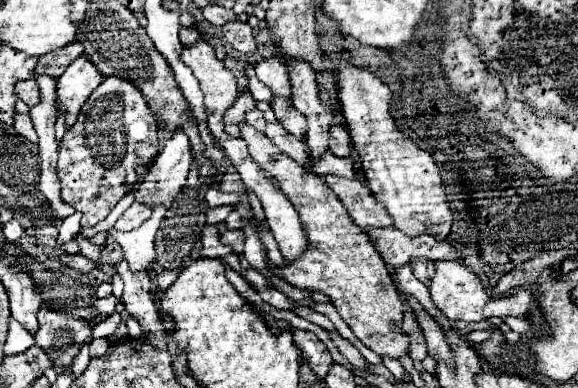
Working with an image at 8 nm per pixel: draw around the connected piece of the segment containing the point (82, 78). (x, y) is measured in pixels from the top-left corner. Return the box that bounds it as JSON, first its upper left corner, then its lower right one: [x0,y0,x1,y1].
[57,54,103,128]

